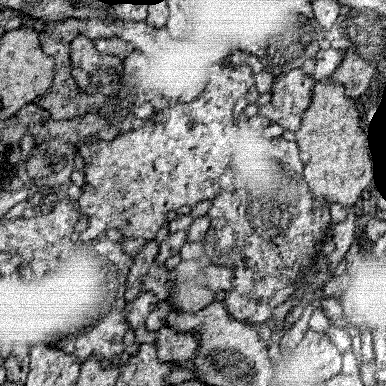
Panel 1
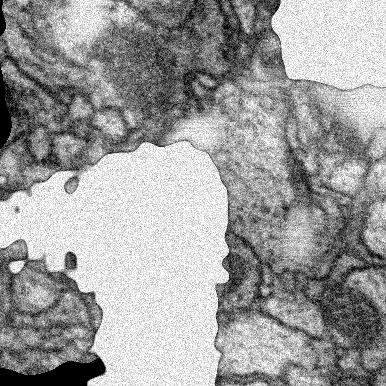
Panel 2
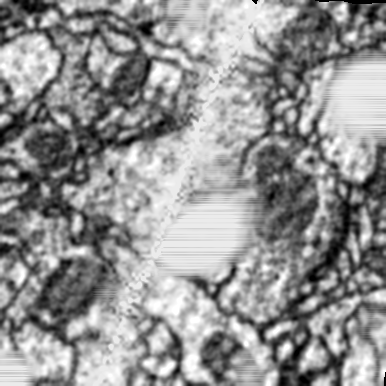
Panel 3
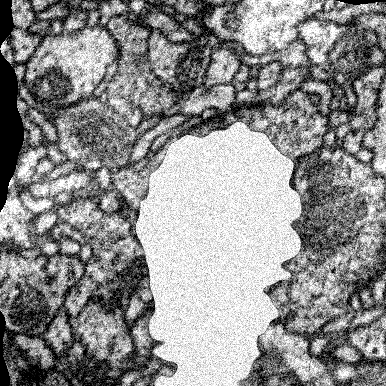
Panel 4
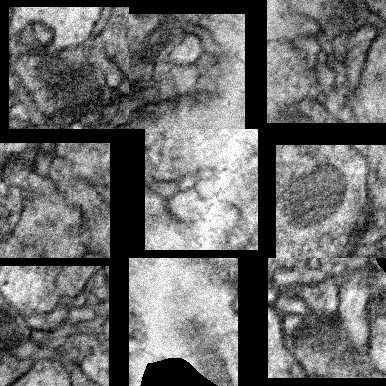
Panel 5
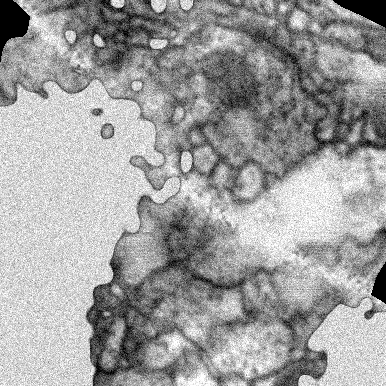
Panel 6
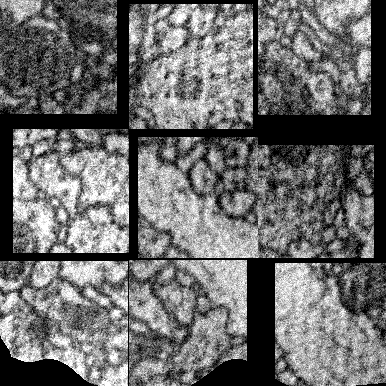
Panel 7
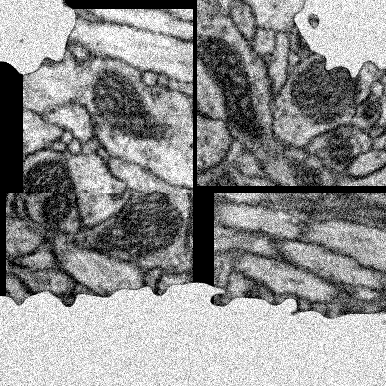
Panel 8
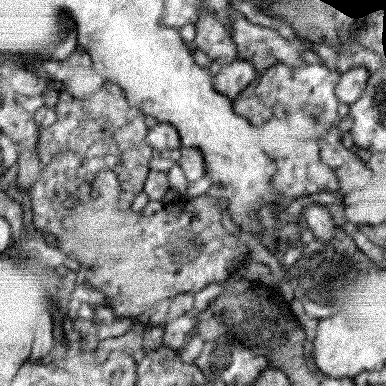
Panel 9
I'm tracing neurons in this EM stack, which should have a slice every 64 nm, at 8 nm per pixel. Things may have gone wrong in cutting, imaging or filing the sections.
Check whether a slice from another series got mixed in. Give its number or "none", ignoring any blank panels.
8

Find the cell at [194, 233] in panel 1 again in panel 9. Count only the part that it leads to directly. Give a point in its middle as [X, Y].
[155, 185]

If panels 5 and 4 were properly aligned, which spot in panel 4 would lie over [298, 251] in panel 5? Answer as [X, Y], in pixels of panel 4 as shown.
[329, 278]

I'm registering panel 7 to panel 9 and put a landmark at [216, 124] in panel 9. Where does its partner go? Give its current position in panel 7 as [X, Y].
[184, 219]

